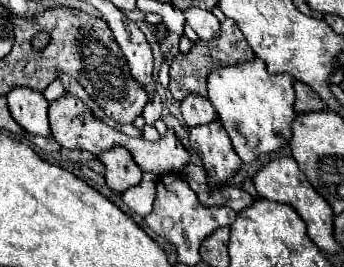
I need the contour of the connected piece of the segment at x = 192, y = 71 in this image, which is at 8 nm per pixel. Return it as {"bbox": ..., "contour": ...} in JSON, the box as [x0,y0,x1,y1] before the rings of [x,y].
{"bbox":[170,20,256,102],"contour":[[[226,20],[222,24],[222,32],[218,38],[208,40],[208,42],[196,42],[192,44],[192,50],[188,54],[178,54],[172,64],[170,64],[170,92],[172,96],[182,102],[186,96],[196,94],[196,96],[204,96],[206,98],[206,78],[210,72],[214,72],[216,68],[222,66],[232,66],[232,64],[242,64],[256,58],[252,48],[246,44],[246,38],[242,36],[238,24],[234,20]]]}

